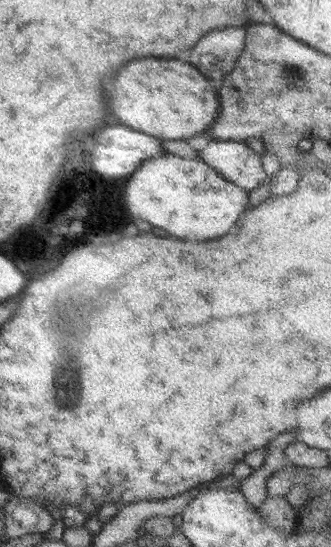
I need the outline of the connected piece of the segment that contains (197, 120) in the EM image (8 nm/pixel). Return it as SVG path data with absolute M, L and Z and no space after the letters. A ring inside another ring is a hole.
M146 58L132 60L126 64L118 78L114 80L114 90L110 94L110 108L113 120L138 132L163 139L184 140L209 132L220 112L220 92L222 87L214 80L207 79L194 66L180 60L168 58Z

